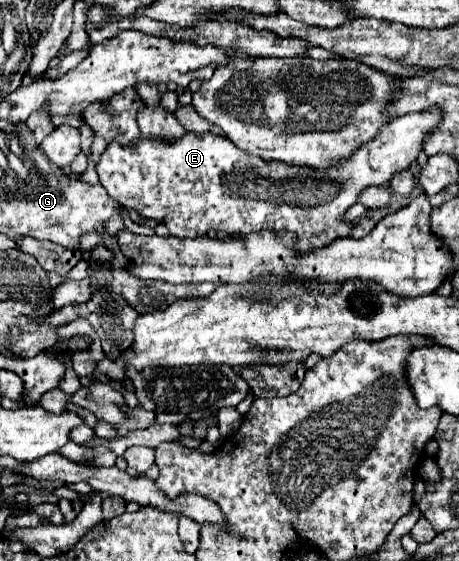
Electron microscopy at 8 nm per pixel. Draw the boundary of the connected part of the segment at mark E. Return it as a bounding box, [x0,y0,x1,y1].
[96,106,442,244]

